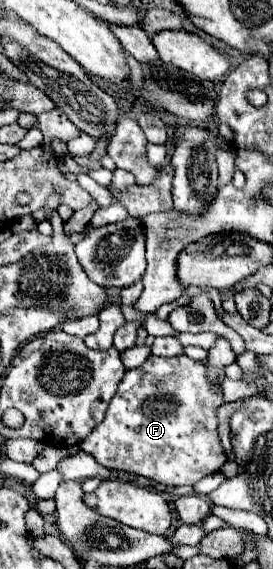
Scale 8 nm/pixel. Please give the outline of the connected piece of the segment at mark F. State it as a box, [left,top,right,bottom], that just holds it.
[79,355,227,485]

